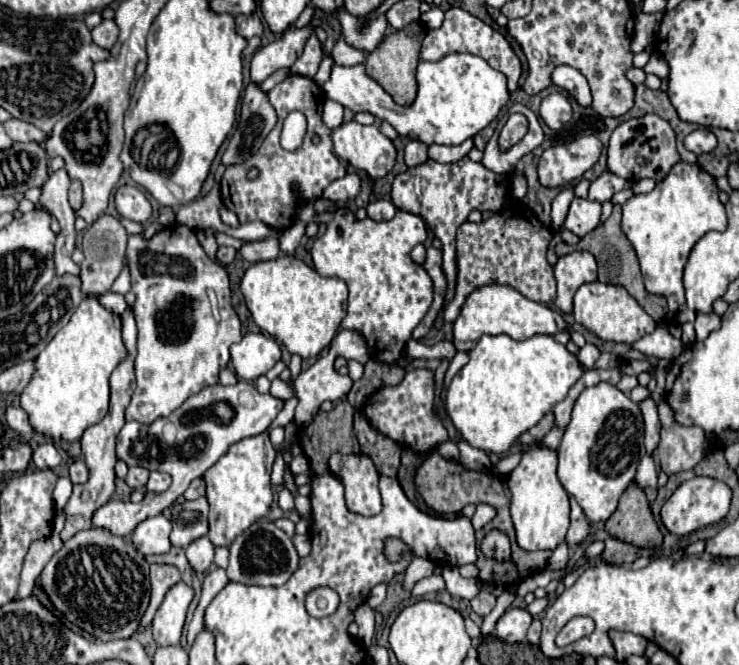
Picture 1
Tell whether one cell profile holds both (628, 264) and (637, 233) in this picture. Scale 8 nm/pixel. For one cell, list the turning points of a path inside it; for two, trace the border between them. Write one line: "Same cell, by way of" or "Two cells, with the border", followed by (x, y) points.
Two cells, with the border (621, 206), (621, 228), (636, 252), (646, 291), (652, 295), (661, 295), (666, 298), (667, 316), (664, 321)

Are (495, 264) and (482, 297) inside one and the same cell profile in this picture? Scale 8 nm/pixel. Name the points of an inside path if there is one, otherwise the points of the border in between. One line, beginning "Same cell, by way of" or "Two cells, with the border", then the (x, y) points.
Two cells, with the border (460, 314), (460, 309), (464, 305), (466, 297), (474, 289), (478, 289), (478, 287), (499, 283), (500, 285), (509, 285), (515, 289)

